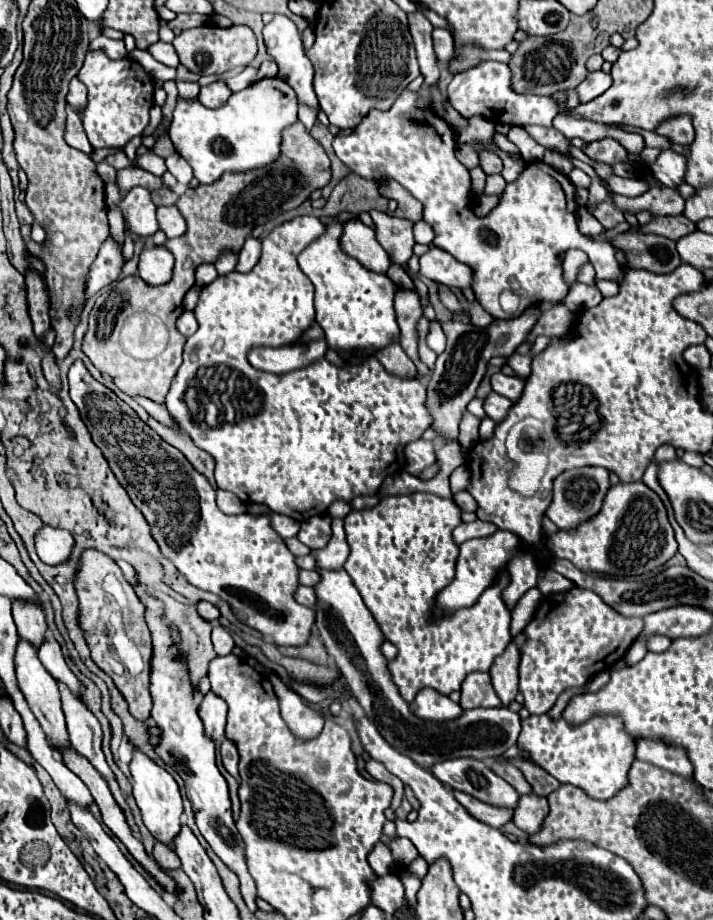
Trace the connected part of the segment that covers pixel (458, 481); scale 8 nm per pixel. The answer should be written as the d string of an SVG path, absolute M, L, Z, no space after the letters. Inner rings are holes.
M460 466L456 468L452 474L450 474L450 490L456 494L460 490L466 490L468 488L468 468L466 466Z

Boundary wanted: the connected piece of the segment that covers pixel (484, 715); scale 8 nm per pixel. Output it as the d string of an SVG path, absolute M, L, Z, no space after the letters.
M318 568L320 582L314 586L316 592L316 628L320 638L336 662L338 670L342 672L344 680L352 688L352 694L366 710L366 718L380 730L380 734L412 758L424 768L430 768L436 762L452 760L460 756L470 756L478 760L498 758L510 746L516 744L520 734L520 716L508 708L474 708L464 710L460 718L452 722L428 722L416 718L408 704L402 700L400 692L392 684L392 678L386 668L386 660L380 652L380 644L384 640L380 626L372 618L370 610L362 602L360 592L352 584L352 578L346 570L322 570Z

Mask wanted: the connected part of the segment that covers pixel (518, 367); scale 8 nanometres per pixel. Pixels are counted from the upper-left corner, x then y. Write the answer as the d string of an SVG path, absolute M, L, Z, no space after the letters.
M518 353L512 354L508 358L508 365L514 370L517 377L524 379L531 373L531 364L535 356L518 356Z

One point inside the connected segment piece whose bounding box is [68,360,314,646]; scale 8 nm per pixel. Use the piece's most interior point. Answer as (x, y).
(240, 558)

